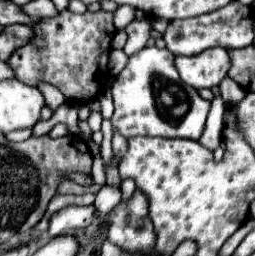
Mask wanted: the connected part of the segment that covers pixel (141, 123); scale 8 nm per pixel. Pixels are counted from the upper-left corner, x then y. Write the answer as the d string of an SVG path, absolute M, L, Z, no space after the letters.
M146 46L128 58L128 64L112 84L112 96L114 114L110 122L124 138L162 136L198 140L210 110L210 102L202 100L194 88L180 80L174 68L174 54L156 46Z

